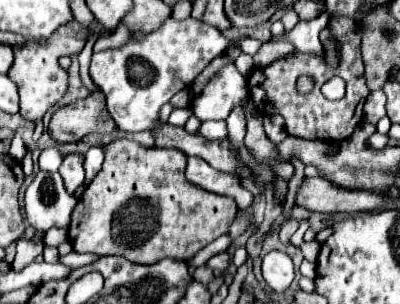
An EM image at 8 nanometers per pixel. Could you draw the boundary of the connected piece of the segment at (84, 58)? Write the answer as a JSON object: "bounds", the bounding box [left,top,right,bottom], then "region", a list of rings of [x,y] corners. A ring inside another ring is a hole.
{"bounds":[78,35,100,93],"region":[[[90,35],[84,49],[78,55],[80,79],[82,79],[84,87],[88,87],[88,91],[90,91],[90,93],[98,93],[98,91],[100,91],[100,89],[96,87],[96,83],[92,83],[92,77],[88,77],[88,63],[91,62],[93,46],[96,40],[96,36]]]}

